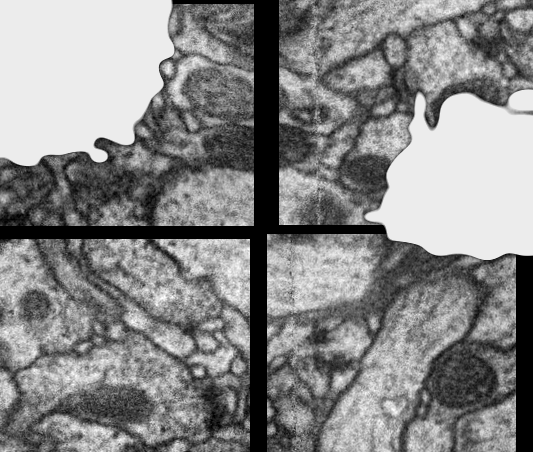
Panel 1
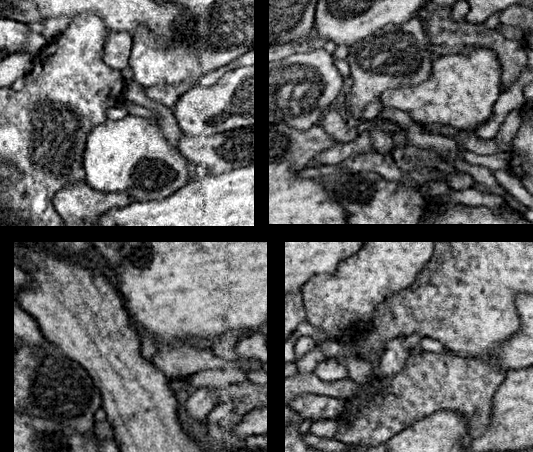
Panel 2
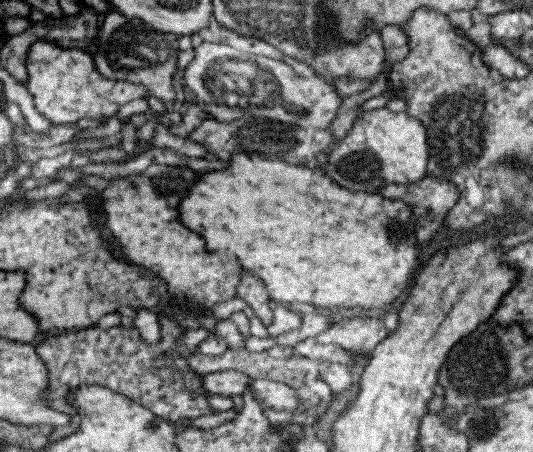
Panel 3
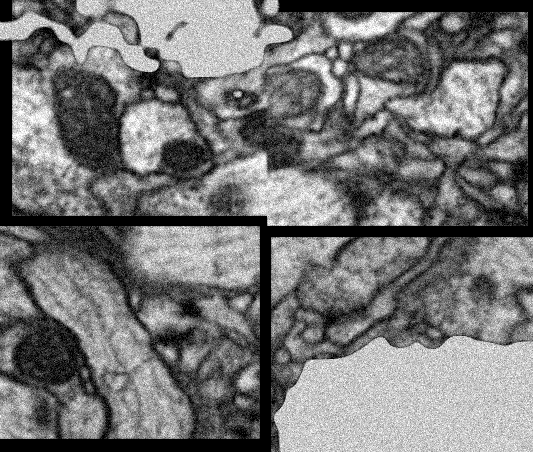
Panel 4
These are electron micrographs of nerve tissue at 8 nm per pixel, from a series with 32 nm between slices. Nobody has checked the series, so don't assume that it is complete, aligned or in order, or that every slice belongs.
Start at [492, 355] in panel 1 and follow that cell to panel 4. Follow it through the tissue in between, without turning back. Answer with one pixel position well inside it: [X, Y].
[37, 351]

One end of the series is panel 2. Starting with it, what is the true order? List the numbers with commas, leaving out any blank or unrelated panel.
2, 3, 4, 1

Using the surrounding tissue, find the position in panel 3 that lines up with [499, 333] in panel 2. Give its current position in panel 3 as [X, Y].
[44, 307]

